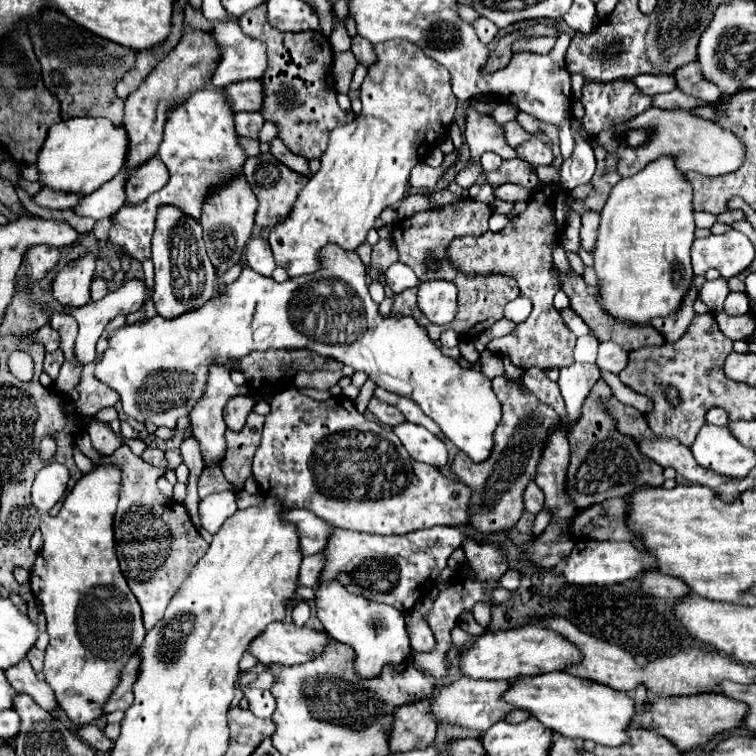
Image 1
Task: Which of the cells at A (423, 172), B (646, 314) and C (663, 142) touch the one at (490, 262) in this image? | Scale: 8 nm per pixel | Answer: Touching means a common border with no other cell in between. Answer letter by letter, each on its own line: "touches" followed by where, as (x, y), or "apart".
A: apart
B: touches (609, 193)
C: touches (613, 156)

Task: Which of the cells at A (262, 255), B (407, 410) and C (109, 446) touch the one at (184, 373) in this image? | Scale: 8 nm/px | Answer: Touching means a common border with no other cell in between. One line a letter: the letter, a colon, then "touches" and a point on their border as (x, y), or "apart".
A: touches (257, 271)
B: touches (414, 403)
C: apart

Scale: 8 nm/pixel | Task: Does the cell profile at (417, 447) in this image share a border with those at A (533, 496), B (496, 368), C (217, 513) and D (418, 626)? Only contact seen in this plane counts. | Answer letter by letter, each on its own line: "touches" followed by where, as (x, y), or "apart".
A: apart
B: apart
C: apart
D: apart

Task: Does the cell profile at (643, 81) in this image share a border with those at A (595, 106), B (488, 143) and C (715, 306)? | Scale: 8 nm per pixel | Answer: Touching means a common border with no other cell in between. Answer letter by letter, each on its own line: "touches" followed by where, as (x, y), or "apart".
A: touches (640, 90)
B: apart
C: apart

